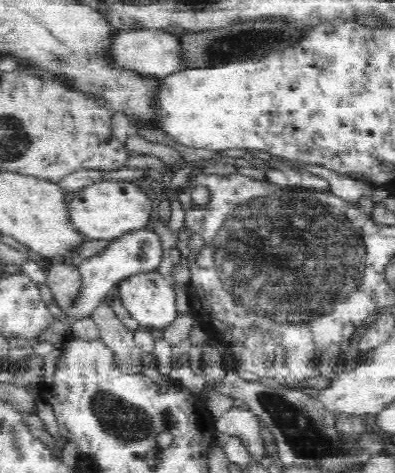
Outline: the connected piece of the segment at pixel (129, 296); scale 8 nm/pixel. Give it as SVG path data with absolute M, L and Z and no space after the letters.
M157 269L134 274L117 286L125 308L137 319L141 327L164 330L175 322L175 288Z

